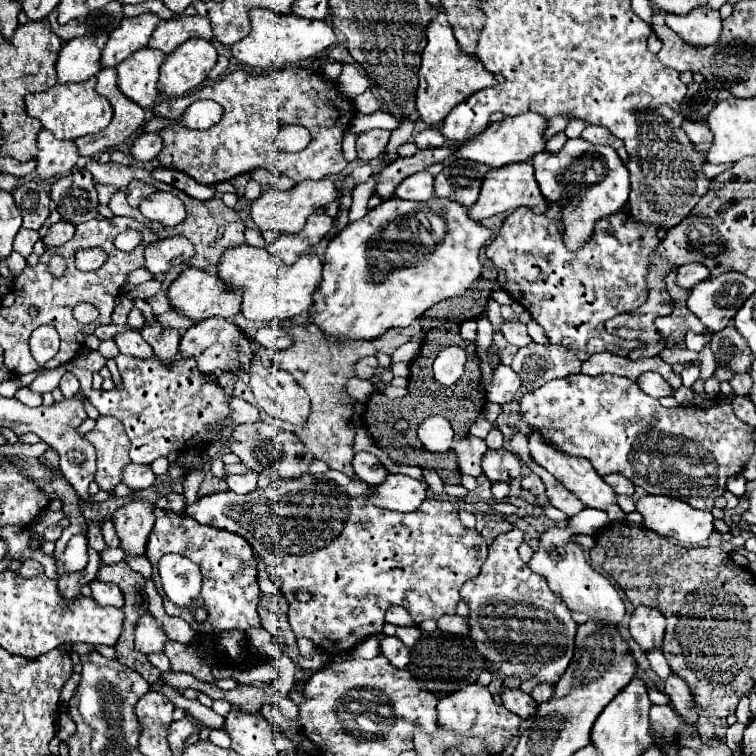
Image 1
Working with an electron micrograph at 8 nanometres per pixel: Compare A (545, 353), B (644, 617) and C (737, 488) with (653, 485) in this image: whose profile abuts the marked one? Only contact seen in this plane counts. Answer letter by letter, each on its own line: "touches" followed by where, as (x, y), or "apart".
A: touches (550, 380)
B: apart
C: touches (729, 477)

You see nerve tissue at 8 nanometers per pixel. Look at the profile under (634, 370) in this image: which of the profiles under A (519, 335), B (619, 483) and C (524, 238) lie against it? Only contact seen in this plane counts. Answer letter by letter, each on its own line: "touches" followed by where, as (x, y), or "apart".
A: apart
B: apart
C: touches (605, 351)

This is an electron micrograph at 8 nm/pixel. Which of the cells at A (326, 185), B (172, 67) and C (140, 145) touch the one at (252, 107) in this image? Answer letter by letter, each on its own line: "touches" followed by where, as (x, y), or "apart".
A: touches (311, 179)
B: touches (183, 95)
C: touches (163, 144)

